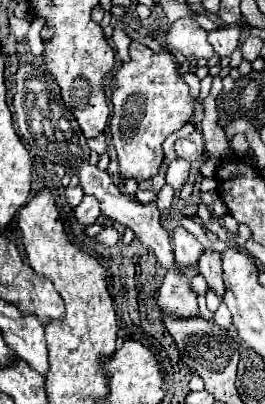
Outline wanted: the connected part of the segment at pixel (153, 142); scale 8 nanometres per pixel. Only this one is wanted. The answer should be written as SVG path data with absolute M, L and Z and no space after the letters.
M132 42L130 44L130 62L122 64L112 80L112 104L114 104L114 114L110 120L110 132L112 132L112 142L114 142L114 148L118 154L120 174L124 178L136 178L136 182L156 176L160 162L164 158L162 142L172 132L180 130L194 114L194 100L190 96L190 88L178 72L178 64L174 60L174 54L168 50L154 52L140 42Z

